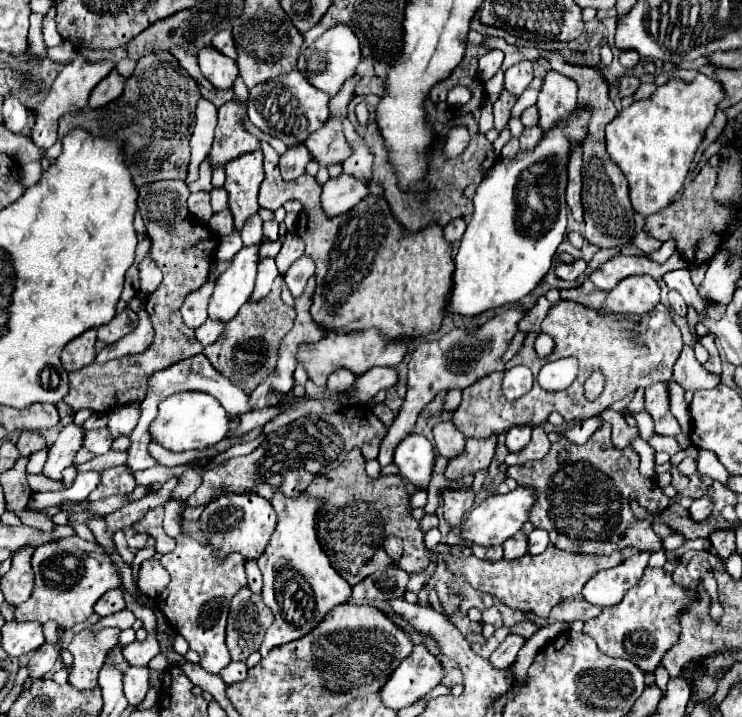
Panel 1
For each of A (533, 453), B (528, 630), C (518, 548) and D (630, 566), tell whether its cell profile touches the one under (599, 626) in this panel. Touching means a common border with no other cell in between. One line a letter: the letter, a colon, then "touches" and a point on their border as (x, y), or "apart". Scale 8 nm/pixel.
A: apart
B: apart
C: apart
D: touches (626, 590)

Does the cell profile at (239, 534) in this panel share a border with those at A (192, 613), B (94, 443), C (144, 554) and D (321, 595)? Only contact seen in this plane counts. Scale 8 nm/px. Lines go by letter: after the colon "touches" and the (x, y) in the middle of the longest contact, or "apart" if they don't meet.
A: touches (225, 557)
B: apart
C: apart
D: touches (273, 531)

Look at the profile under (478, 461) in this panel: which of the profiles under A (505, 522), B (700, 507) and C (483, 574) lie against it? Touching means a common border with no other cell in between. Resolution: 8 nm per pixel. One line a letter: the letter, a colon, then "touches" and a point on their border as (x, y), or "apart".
A: apart
B: apart
C: apart

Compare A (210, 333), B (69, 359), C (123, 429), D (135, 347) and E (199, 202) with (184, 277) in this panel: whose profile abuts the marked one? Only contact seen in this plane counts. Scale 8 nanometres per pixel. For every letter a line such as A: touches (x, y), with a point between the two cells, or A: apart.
A: touches (197, 339)
B: touches (80, 369)
C: touches (119, 406)
D: touches (140, 352)
E: touches (191, 214)

